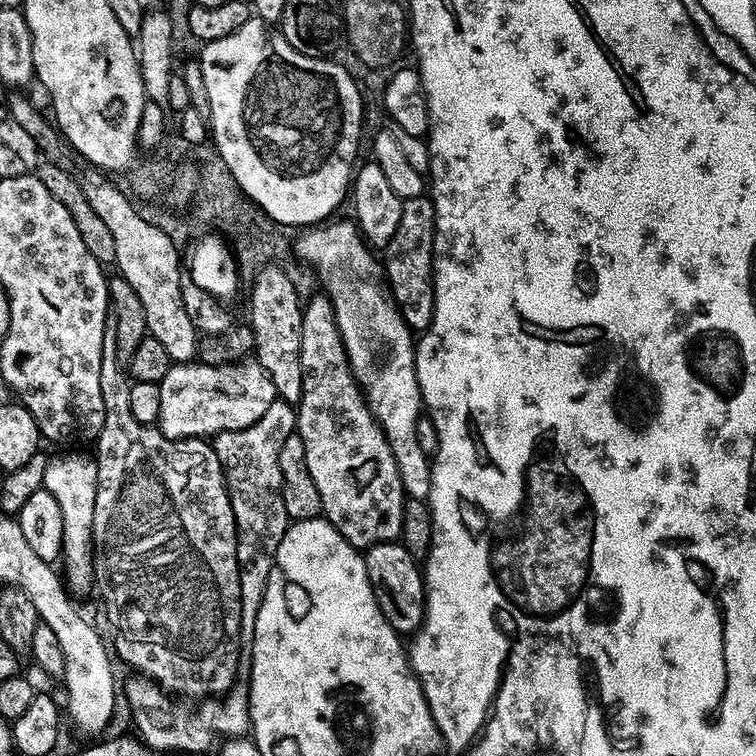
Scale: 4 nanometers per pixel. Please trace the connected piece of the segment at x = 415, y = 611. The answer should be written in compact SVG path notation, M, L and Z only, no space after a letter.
M399 542L370 546L363 557L374 598L390 626L401 634L415 633L424 621L424 573L421 565L410 554L410 550L406 550L406 546Z

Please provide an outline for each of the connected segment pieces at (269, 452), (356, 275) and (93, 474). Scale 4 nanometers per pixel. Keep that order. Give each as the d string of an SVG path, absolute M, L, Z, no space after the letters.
M278 398L270 410L266 410L266 414L254 422L254 426L220 432L210 440L224 471L228 497L234 510L242 602L240 643L244 646L251 645L254 638L254 622L266 594L270 570L276 564L276 551L290 523L284 505L284 483L282 470L278 466L278 450L282 450L282 442L297 431L297 415L297 409L289 401Z
M351 219L335 220L321 223L319 226L305 227L301 231L304 233L298 238L295 237L294 256L296 260L301 260L301 265L311 269L323 295L332 303L332 313L336 319L338 334L342 338L342 346L346 350L348 365L357 384L360 385L360 391L363 392L364 400L372 411L372 417L378 422L382 434L386 434L386 442L390 442L390 454L394 454L394 466L398 466L398 478L404 487L405 497L410 500L427 501L432 485L432 461L418 442L416 423L422 415L422 401L416 373L414 333L396 309L396 302L387 287L381 283L381 261L372 257L373 249L361 236L360 229Z
M62 452L48 459L43 472L43 484L54 495L62 511L63 550L61 552L62 574L65 587L76 598L93 591L95 583L95 553L92 542L94 503L97 497L97 464L91 453Z

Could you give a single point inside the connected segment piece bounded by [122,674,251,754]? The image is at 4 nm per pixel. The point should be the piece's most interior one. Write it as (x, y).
(192, 732)

